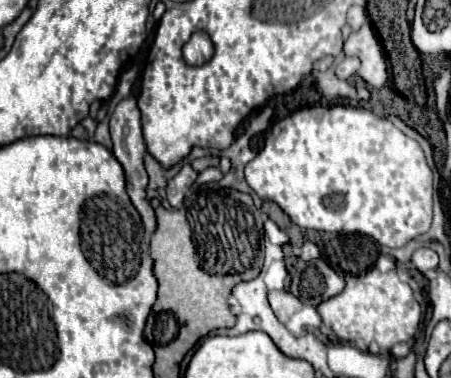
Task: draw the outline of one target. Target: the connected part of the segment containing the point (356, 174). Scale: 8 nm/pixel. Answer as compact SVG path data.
M311 106L311 108L301 108L297 112L293 112L291 116L283 118L275 122L265 132L265 144L263 150L245 166L245 180L247 184L257 192L257 196L261 200L271 200L275 204L281 206L281 210L299 226L299 228L311 228L311 230L325 230L325 232L359 232L365 236L375 238L379 244L389 246L389 248L401 248L405 246L409 240L425 234L431 226L431 216L433 216L433 200L431 200L431 168L425 160L423 148L419 146L417 140L405 136L393 122L389 122L387 118L379 118L375 116L371 110L359 108L359 106Z

